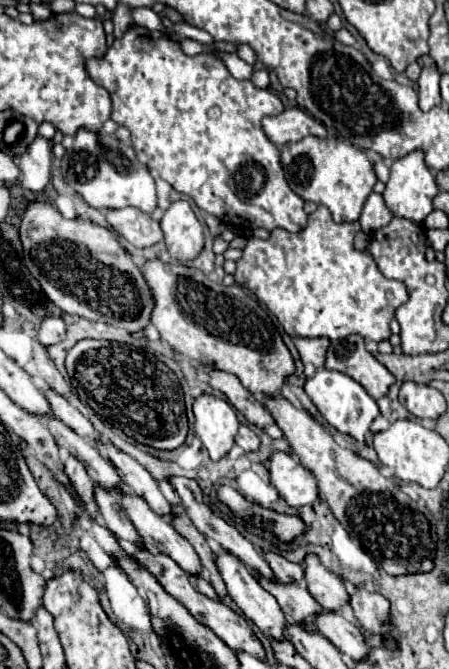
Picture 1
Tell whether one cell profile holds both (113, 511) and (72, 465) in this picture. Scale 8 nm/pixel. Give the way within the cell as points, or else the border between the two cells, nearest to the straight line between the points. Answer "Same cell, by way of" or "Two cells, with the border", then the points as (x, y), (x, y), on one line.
Two cells, with the border (96, 487), (94, 497), (100, 510), (99, 518)

